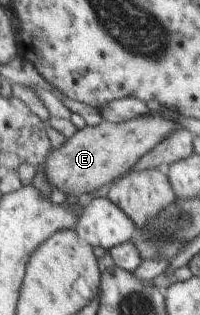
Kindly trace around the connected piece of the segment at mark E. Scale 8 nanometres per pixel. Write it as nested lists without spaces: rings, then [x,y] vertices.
[[[163,106],[164,110],[161,112],[153,112],[149,110],[145,116],[139,116],[139,118],[133,118],[133,120],[127,120],[127,122],[110,123],[103,121],[98,125],[87,125],[82,129],[77,129],[77,132],[67,139],[65,144],[61,144],[59,148],[51,147],[47,158],[45,158],[45,176],[47,176],[47,182],[51,188],[59,188],[61,192],[65,194],[74,194],[80,199],[84,199],[91,192],[103,188],[105,184],[111,184],[115,182],[117,178],[121,178],[125,175],[135,164],[137,164],[140,158],[143,158],[151,148],[155,148],[157,144],[161,144],[173,130],[177,130],[176,120],[183,119],[183,114],[177,110],[167,110]]]

